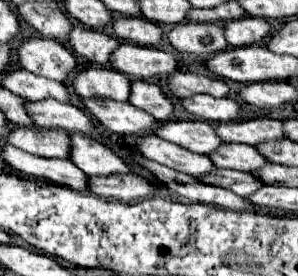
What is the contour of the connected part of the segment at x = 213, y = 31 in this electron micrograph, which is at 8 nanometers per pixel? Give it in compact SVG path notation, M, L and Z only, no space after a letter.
M180 22L168 34L168 42L178 52L210 56L228 48L220 24L212 22Z

